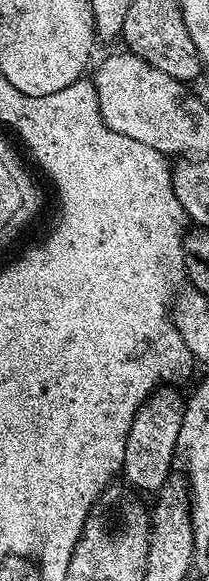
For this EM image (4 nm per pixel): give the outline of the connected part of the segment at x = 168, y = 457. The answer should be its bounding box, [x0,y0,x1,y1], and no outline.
[122,388,186,496]

